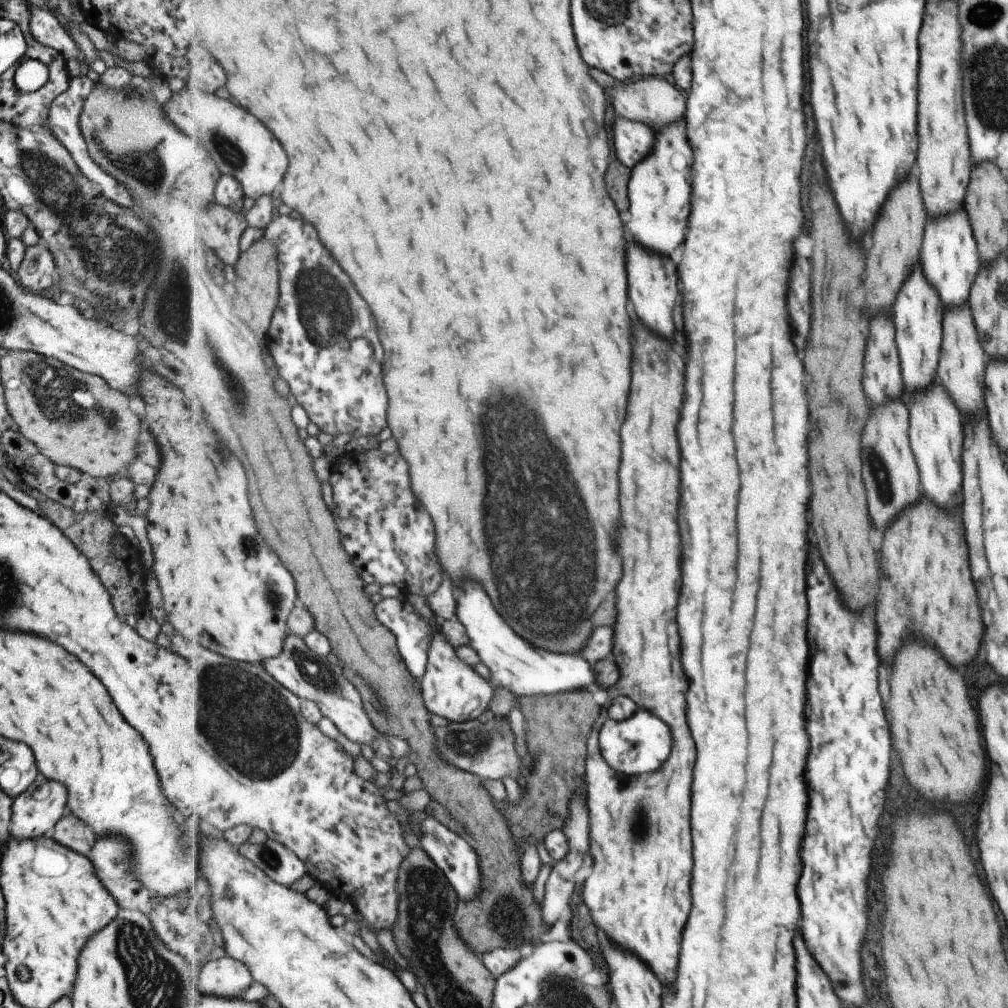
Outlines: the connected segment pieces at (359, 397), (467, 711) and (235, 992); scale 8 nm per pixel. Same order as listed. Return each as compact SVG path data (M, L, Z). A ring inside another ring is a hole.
M295 214L271 220L271 224L263 227L265 236L278 244L280 260L280 301L272 318L265 345L275 360L279 376L289 384L290 394L295 400L309 410L309 416L323 432L328 434L351 434L369 436L379 434L387 426L387 408L389 396L383 384L383 358L385 350L379 340L377 320L371 306L357 292L353 280L345 270L341 270L339 262L331 256L331 252L323 246L317 228L311 222L299 220ZM365 338L375 346L375 366L367 372L351 362L351 342Z
M410 594L407 595L407 600L414 604L424 617L437 620L437 632L435 632L428 650L428 669L420 680L427 708L433 714L445 717L451 723L462 723L479 718L485 710L489 710L493 697L495 697L495 686L489 680L485 680L483 676L479 676L472 666L461 658L457 648L441 631L441 620L437 618L436 612L426 596Z
M219 951L202 966L200 976L193 982L204 995L241 999L256 980L246 964Z

